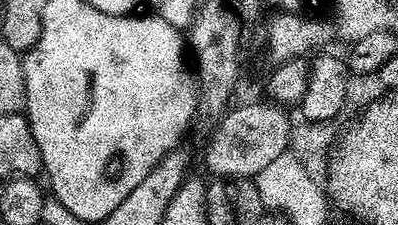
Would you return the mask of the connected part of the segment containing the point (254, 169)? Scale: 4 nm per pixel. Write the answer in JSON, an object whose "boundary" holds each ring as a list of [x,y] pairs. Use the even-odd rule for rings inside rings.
{"boundary":[[[267,100],[255,104],[236,105],[211,131],[206,139],[203,162],[211,176],[228,180],[254,178],[272,160],[286,153],[290,145],[293,124],[289,122],[284,107]]]}

